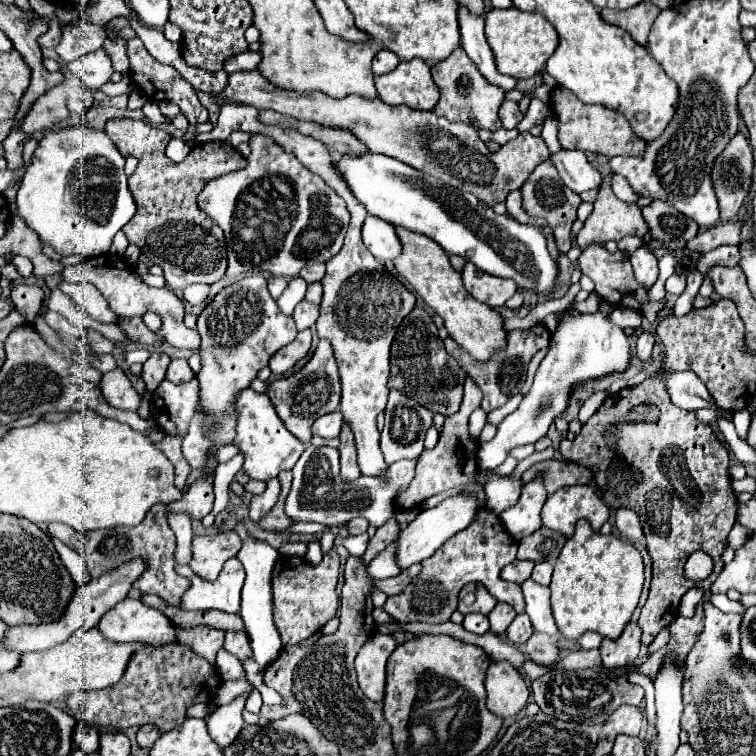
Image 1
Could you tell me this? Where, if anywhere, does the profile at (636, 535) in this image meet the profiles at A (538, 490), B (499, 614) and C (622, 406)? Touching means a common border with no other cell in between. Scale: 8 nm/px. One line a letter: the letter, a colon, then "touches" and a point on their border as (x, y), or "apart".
A: apart
B: apart
C: touches (637, 516)

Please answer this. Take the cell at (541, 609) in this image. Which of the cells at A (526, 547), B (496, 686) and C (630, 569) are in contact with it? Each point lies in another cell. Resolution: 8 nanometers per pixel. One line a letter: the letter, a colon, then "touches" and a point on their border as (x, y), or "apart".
A: apart
B: apart
C: touches (551, 610)

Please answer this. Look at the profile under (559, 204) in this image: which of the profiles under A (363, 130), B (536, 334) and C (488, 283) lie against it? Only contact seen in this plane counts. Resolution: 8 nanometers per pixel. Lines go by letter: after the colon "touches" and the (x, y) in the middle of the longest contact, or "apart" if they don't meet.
A: touches (531, 172)
B: apart
C: apart

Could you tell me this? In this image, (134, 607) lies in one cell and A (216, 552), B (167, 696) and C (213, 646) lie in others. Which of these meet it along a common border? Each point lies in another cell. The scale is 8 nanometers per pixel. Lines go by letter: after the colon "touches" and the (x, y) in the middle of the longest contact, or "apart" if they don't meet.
A: apart
B: touches (161, 644)
C: touches (174, 631)

